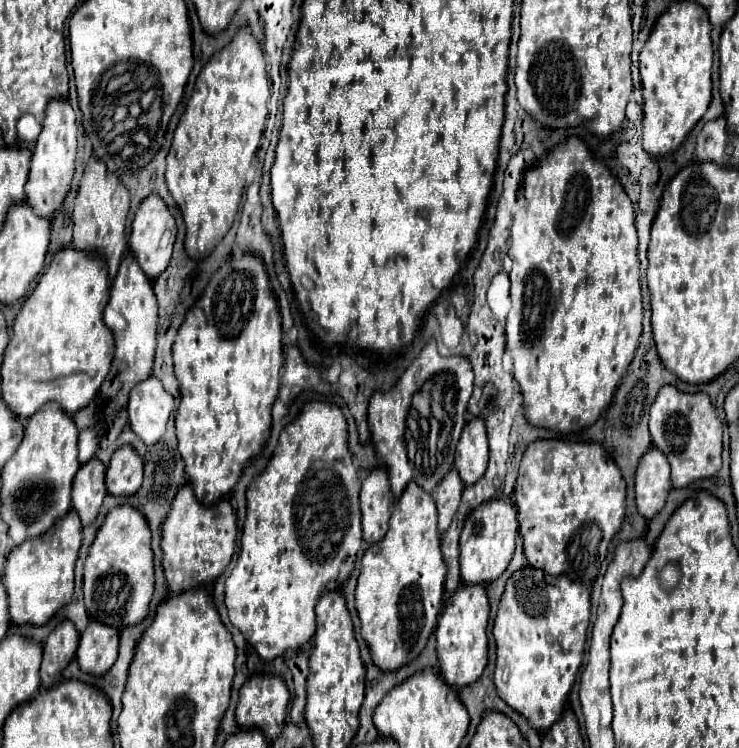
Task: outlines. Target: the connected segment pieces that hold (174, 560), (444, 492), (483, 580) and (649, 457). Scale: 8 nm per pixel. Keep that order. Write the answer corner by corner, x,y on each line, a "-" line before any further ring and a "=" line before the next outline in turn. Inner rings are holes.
190,486
180,488
162,526
162,566
170,590
182,594
214,582
234,556
236,536
236,514
228,500
220,500
214,506
202,506
196,502
=
450,470
448,476
434,490
434,500
438,506
438,532
446,532
460,504
460,494
464,490
464,482
460,480
456,470
=
490,500
472,510
460,536
460,574
464,584
488,584
496,580
512,560
518,536
516,508
508,500
=
648,450
636,470
636,506
638,512
652,520
662,506
666,504
666,496
670,492
670,466
668,458
660,454
660,450

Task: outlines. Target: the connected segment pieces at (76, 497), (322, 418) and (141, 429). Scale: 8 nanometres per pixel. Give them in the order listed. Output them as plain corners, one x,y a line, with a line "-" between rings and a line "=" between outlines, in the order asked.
92,458
76,472
72,486
72,508
78,512
82,526
88,526
96,520
106,496
104,470
104,464
98,458
=
328,402
306,404
300,416
282,430
266,472
248,488
240,558
226,580
226,608
230,622
244,634
264,662
272,662
288,650
298,652
308,646
316,630
314,606
318,604
318,598
338,590
352,574
356,556
364,548
358,492
360,474
348,450
346,418
338,406
=
158,378
136,384
128,402
128,420
134,434
148,446
156,444
164,436
172,408
174,396
164,390

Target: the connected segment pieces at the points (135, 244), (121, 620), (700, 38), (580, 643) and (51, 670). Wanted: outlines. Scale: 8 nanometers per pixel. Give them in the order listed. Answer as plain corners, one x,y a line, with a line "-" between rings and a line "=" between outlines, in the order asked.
150,194
138,208
136,212
136,218
132,222
132,232
128,236
128,248
130,252
134,254
134,258
138,260
140,268
144,270
144,274
154,280
156,276
160,276
170,258
172,258
172,246
174,246
174,240
176,240
176,222
174,222
174,216
170,214
168,206
164,204
164,200
156,194
=
116,506
108,512
104,524
100,526
86,562
84,562
84,604
92,620
104,622
112,628
134,626
148,616
148,604
154,592
154,564
152,564
152,548
150,548
150,530
144,516
132,506
=
672,4
666,14
662,14
640,52
640,76
642,76
642,92
644,92
644,134
642,148
652,158
662,158
670,152
676,152
680,144
686,140
696,122
706,114
710,98
712,98
712,40
710,40
710,22
708,14
692,4
=
536,568
518,570
506,584
506,590
500,600
500,608
494,620
494,638
496,638
496,672
494,684
518,714
528,718
530,726
538,732
546,732
554,722
560,720
564,706
568,702
568,694
576,682
576,674
580,670
584,658
584,644
588,634
590,620
590,586
574,582
566,576
550,576
=
62,622
56,626
56,630
48,636
44,644
44,660
40,668
42,686
50,688
58,682
62,670
70,664
70,660
76,654
76,642
80,640
80,634
72,622

